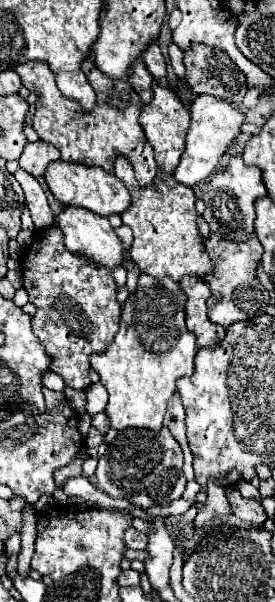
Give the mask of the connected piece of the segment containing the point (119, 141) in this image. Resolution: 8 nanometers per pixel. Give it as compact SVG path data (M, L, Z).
M42 62L18 64L16 72L20 74L22 84L32 94L38 96L34 124L32 124L36 134L40 136L40 140L54 144L62 152L64 162L98 166L98 168L104 168L106 172L112 172L114 162L118 158L128 158L136 172L136 180L140 186L148 186L154 180L154 176L156 176L154 152L138 122L144 102L134 92L134 88L130 88L130 84L126 80L108 78L98 68L92 68L86 76L88 76L90 84L96 88L98 104L92 112L84 114L84 110L74 100L68 100L60 94L54 74L50 72L50 68L46 64L42 64Z

